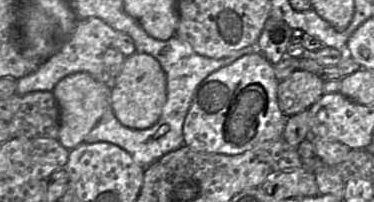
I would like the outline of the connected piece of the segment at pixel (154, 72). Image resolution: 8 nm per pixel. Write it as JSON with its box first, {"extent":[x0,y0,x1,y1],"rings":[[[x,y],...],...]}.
{"extent":[110,52,166,129],"rings":[[[136,52],[126,57],[110,93],[111,107],[119,122],[131,129],[150,128],[159,120],[166,100],[166,75],[160,63],[145,53]]]}

